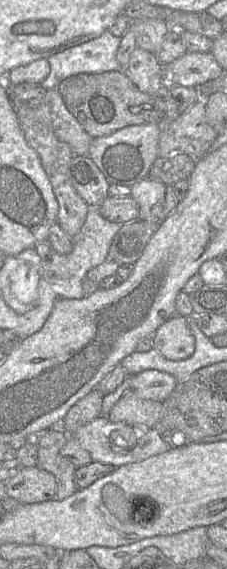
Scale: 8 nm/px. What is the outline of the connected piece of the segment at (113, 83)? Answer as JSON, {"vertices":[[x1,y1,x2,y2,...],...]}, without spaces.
{"vertices":[[125,70,72,75,62,80,55,89,67,110,92,138,108,136,132,125,159,124,164,117,159,107,162,100,140,91]]}

